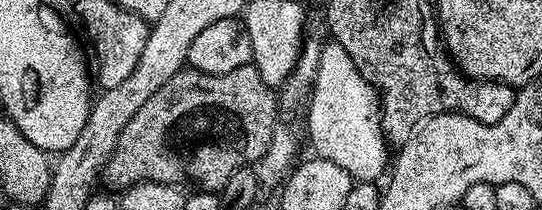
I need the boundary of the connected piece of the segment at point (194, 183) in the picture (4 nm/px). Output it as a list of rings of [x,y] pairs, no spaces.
[[[255,65],[233,69],[221,75],[211,75],[210,73],[193,69],[179,71],[174,78],[166,81],[166,85],[162,85],[162,89],[158,89],[158,93],[154,93],[154,97],[150,97],[150,101],[146,101],[146,105],[142,105],[142,109],[138,109],[138,113],[134,113],[134,117],[130,117],[130,125],[126,125],[126,129],[122,129],[122,133],[118,137],[118,145],[114,149],[112,156],[109,157],[108,163],[103,167],[102,183],[105,183],[108,187],[113,187],[113,189],[108,189],[116,193],[123,193],[128,188],[139,183],[161,183],[162,185],[170,185],[171,187],[191,189],[193,192],[215,191],[219,193],[226,185],[226,181],[230,181],[231,175],[238,173],[238,169],[260,162],[261,157],[266,153],[266,149],[270,145],[277,122],[277,92],[273,88],[268,87],[266,81],[262,81],[262,77]]]

